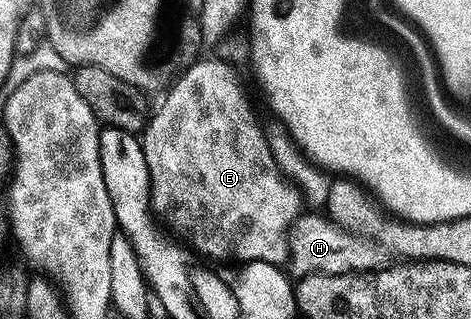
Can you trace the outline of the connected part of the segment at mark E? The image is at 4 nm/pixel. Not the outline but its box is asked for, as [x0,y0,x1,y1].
[141,55,305,266]

